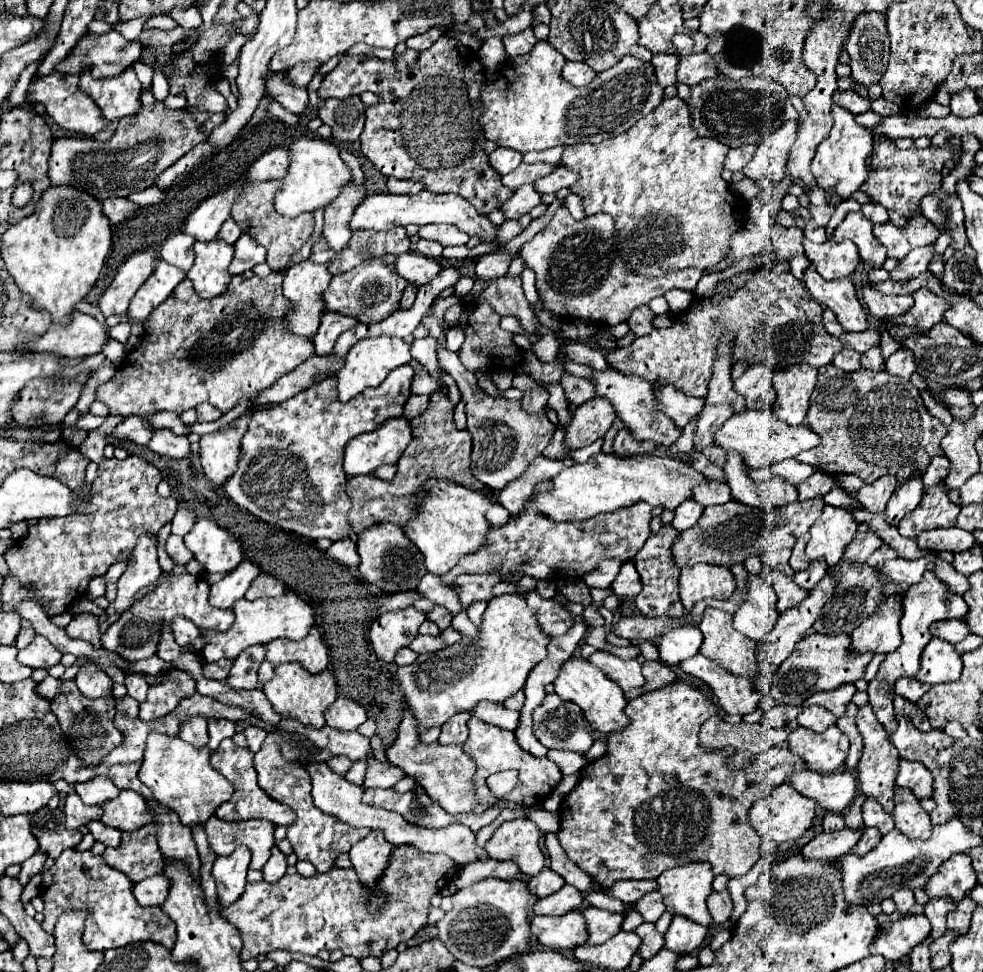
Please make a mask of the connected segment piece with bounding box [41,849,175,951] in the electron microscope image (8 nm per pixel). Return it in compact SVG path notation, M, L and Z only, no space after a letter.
M67 849L59 855L59 859L55 859L53 867L43 873L41 893L45 895L45 921L41 927L51 933L55 921L65 909L91 909L83 933L83 943L89 949L107 951L129 945L131 941L153 941L171 951L175 943L175 927L171 919L161 911L161 907L141 907L133 897L131 887L133 883L121 871L105 865L101 855Z

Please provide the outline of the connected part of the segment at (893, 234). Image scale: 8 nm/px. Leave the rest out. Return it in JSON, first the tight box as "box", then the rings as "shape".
{"box":[873,215,939,261],"shape":[[[915,215],[905,227],[895,227],[893,223],[875,225],[873,235],[887,249],[887,257],[901,261],[911,249],[935,243],[939,229],[923,215]]]}

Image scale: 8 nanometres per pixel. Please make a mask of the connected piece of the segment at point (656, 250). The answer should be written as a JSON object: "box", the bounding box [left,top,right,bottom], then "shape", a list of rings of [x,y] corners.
{"box":[561,97,747,277],"shape":[[[673,97],[673,99],[663,99],[661,101],[661,107],[657,107],[653,113],[649,113],[647,117],[639,119],[629,131],[617,135],[617,137],[609,137],[605,141],[601,141],[599,145],[591,145],[591,143],[583,143],[583,145],[571,145],[571,147],[565,147],[563,155],[561,155],[561,165],[563,167],[569,167],[571,171],[577,171],[579,173],[579,181],[569,189],[571,193],[583,197],[583,211],[587,217],[591,215],[597,215],[597,213],[607,213],[613,217],[615,221],[615,247],[623,259],[623,263],[629,267],[629,271],[637,273],[637,275],[649,275],[649,277],[657,277],[657,275],[667,275],[667,273],[673,273],[673,271],[679,271],[679,269],[701,269],[705,271],[707,267],[719,263],[727,251],[729,251],[729,239],[731,235],[743,227],[743,221],[747,217],[747,203],[743,199],[739,199],[737,195],[731,193],[729,189],[729,183],[723,181],[721,177],[721,171],[723,171],[723,159],[729,151],[727,145],[719,143],[717,139],[701,139],[697,137],[695,129],[689,127],[691,123],[691,113],[689,113],[689,107],[683,99],[679,97]]]}

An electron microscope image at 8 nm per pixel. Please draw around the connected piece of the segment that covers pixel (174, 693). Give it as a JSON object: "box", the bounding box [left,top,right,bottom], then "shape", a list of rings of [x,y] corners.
{"box":[139,669,197,723],"shape":[[[171,669],[167,673],[167,679],[161,681],[159,685],[149,687],[147,701],[139,705],[139,719],[149,723],[153,719],[165,717],[169,711],[173,711],[185,697],[197,693],[195,683],[189,673]]]}

